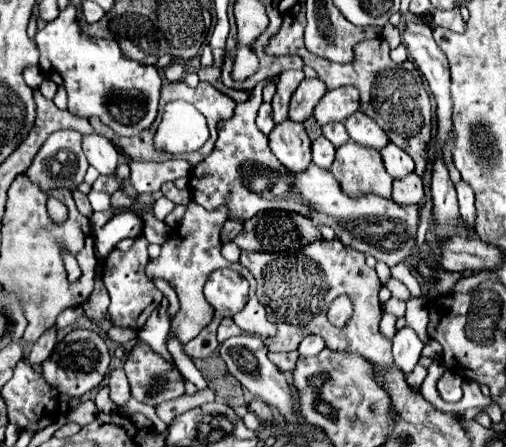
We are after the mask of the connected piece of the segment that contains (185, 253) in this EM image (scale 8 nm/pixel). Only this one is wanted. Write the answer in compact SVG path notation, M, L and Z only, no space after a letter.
M190 202L180 226L176 230L172 230L168 240L162 244L160 256L156 260L150 260L146 266L146 276L150 280L154 280L154 278L166 280L174 288L174 292L178 294L180 310L172 318L170 334L174 332L182 344L186 344L188 340L198 336L200 328L204 328L212 320L212 308L208 306L203 294L204 282L208 280L210 272L218 270L218 268L240 270L240 265L230 265L230 262L220 254L220 246L222 246L220 230L226 220L228 220L226 206L216 208L216 210L206 210L204 206Z

